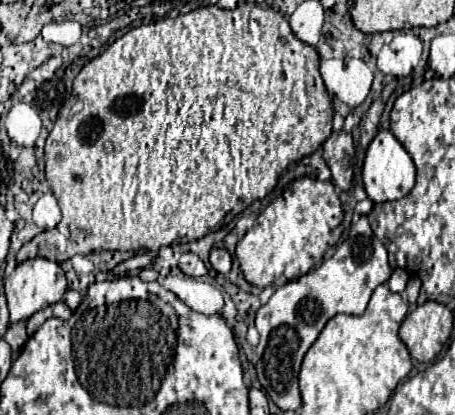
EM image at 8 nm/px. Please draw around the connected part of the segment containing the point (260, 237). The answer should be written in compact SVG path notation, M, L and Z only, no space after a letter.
M299 178L289 184L281 198L271 202L257 218L253 228L237 244L237 260L245 280L257 288L283 286L307 274L319 264L329 248L341 238L343 210L331 182Z

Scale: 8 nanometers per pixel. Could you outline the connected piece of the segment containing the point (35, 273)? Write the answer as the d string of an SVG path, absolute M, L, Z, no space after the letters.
M31 258L21 262L9 276L5 276L5 296L9 304L9 314L11 314L11 324L31 318L35 312L45 310L51 304L57 304L63 300L67 292L67 278L65 272L57 262L51 262L47 258Z

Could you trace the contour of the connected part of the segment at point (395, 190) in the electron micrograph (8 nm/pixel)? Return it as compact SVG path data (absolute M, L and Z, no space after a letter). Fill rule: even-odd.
M379 130L367 148L367 156L363 162L363 184L367 196L373 202L399 200L407 196L415 186L415 164L407 154L407 150L401 146L401 142L389 130Z

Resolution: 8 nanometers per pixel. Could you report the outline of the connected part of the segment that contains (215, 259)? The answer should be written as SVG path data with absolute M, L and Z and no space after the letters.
M215 248L215 250L211 250L209 262L211 262L211 266L213 266L219 274L227 274L227 272L231 270L231 254L229 254L225 248Z

